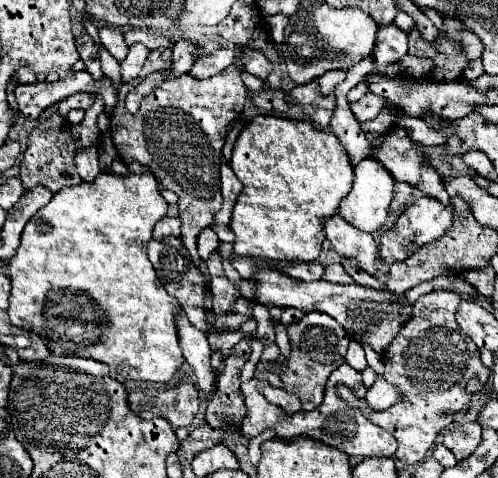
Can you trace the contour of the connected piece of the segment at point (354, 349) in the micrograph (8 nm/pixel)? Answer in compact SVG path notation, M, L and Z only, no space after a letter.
M352 341L352 343L350 343L348 353L346 353L346 363L352 365L358 373L362 373L362 371L368 367L366 357L364 357L364 349L362 349L362 345L360 345L358 341Z

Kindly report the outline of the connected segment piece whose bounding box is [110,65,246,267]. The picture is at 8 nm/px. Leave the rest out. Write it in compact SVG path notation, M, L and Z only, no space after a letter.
M230 65L222 73L216 73L210 79L194 79L192 75L172 77L162 83L152 95L142 99L142 105L138 113L128 113L124 107L124 99L128 95L126 83L118 91L118 103L116 109L110 115L110 135L116 145L118 157L124 163L140 161L152 169L156 179L166 187L172 189L178 195L178 217L182 219L182 233L180 239L184 247L190 251L190 257L194 265L200 267L200 257L196 249L196 239L204 227L210 227L214 223L214 215L222 207L222 193L220 193L220 149L226 141L226 129L228 125L240 115L240 109L246 103L246 87L240 79L240 69L236 65Z

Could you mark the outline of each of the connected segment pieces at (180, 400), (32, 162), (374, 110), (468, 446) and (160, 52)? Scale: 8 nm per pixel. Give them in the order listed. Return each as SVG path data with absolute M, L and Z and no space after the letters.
M182 379L172 389L136 389L128 393L130 411L134 411L142 419L162 417L174 429L190 427L194 415L198 413L200 393L194 389L190 379Z
M54 113L48 121L40 123L32 131L28 149L24 151L24 157L22 157L20 179L26 191L34 189L34 185L42 185L50 189L52 193L58 193L64 187L82 183L82 179L76 173L76 165L74 165L74 139L70 133L70 123L62 119L58 113Z
M366 93L364 99L360 99L358 103L352 103L350 107L352 107L354 117L362 123L362 121L370 121L370 117L376 117L382 109L382 103L384 103L382 97L374 95L374 93Z
M476 421L458 423L444 433L442 443L444 443L444 447L448 447L454 453L454 457L458 461L462 461L474 453L474 449L480 443L480 435L482 435L482 429L480 429L480 425L476 425Z
M156 49L148 55L146 63L144 63L146 69L156 69L156 71L164 71L170 67L170 49Z

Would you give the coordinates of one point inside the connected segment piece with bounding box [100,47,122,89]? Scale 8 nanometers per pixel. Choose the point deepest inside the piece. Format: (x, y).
(111, 67)

